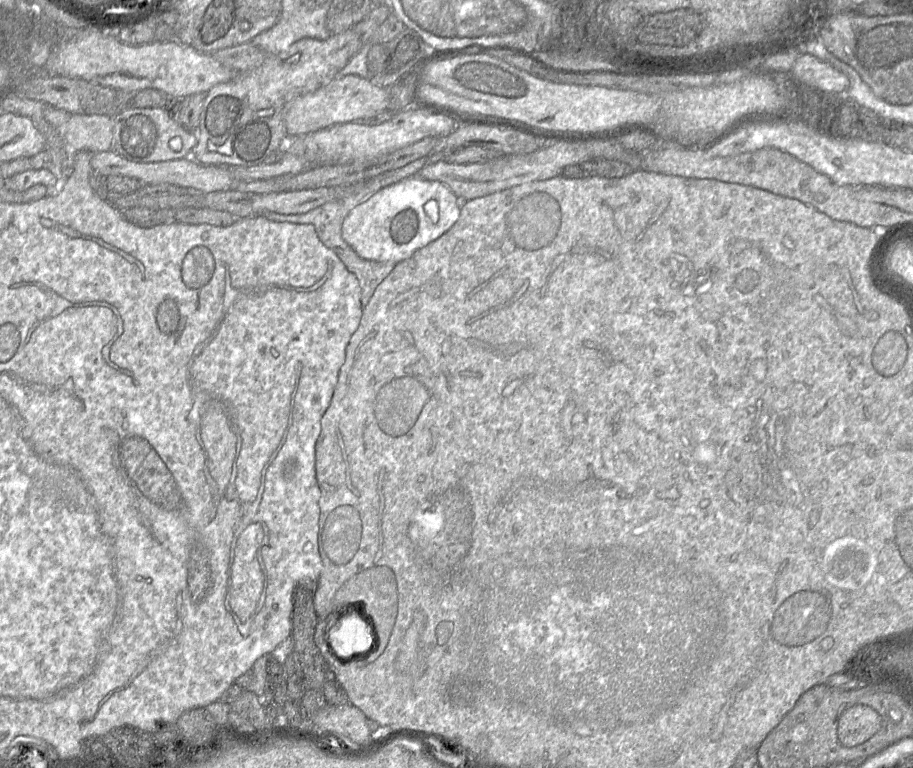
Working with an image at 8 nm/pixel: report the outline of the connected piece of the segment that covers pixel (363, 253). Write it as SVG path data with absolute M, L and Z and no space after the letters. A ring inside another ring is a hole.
M414 175L381 189L353 208L343 221L342 237L363 259L396 264L447 232L458 220L461 206L444 184Z

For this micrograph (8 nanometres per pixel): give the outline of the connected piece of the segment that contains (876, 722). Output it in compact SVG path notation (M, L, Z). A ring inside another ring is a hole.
M863 704L846 709L838 720L838 739L845 747L855 747L872 738L881 728L882 718Z

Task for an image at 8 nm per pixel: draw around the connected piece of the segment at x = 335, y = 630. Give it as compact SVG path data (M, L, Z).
M349 609L330 630L330 644L336 659L358 657L372 644L370 625L353 609Z

